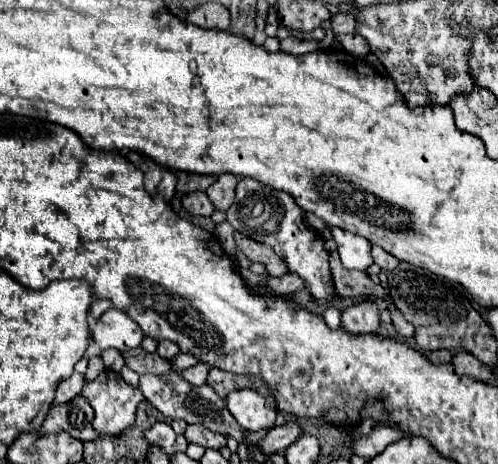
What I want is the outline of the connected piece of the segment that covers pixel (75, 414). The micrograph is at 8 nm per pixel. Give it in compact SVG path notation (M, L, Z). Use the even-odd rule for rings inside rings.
M77 396L75 400L61 404L61 406L51 406L41 430L43 434L57 434L61 430L69 432L73 438L87 442L87 440L97 440L99 432L91 426L93 422L93 408L83 396Z

